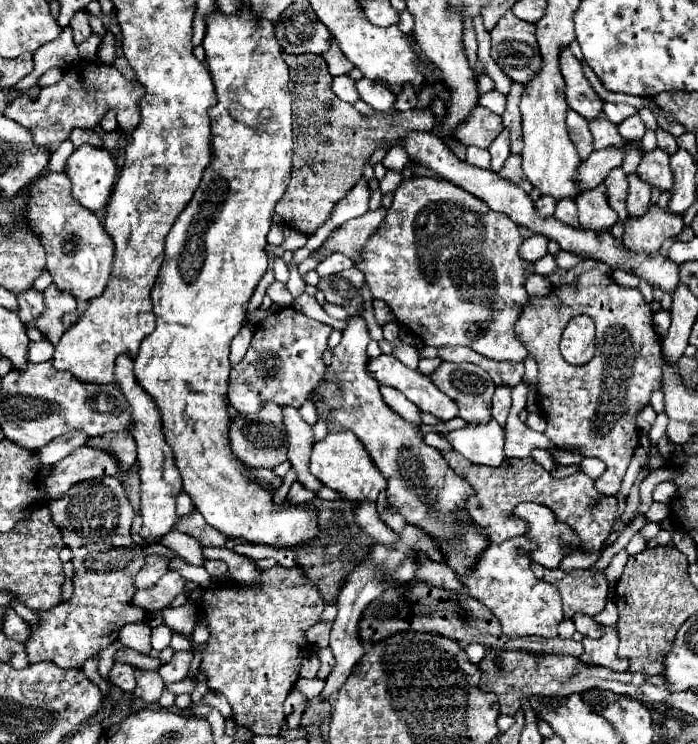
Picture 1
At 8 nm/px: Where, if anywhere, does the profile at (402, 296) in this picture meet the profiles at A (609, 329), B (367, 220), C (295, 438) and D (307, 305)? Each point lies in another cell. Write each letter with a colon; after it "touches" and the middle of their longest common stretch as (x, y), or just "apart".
A: touches (514, 324)
B: touches (373, 233)
C: apart
D: apart

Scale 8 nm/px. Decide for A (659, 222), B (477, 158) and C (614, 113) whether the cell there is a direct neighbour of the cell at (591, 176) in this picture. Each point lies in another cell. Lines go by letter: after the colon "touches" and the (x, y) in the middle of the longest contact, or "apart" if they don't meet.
A: apart
B: apart
C: apart

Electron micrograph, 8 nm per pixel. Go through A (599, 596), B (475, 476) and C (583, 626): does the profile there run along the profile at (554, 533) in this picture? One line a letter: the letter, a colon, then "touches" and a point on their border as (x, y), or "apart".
A: touches (544, 566)
B: touches (529, 502)
C: apart

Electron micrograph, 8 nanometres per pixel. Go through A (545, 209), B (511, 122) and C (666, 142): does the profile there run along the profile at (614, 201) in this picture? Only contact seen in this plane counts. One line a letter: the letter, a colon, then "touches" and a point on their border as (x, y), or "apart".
A: apart
B: apart
C: apart

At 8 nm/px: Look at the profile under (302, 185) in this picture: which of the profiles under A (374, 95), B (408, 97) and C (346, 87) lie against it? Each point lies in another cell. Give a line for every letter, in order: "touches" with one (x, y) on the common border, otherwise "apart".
A: touches (385, 112)
B: touches (404, 110)
C: touches (336, 94)

